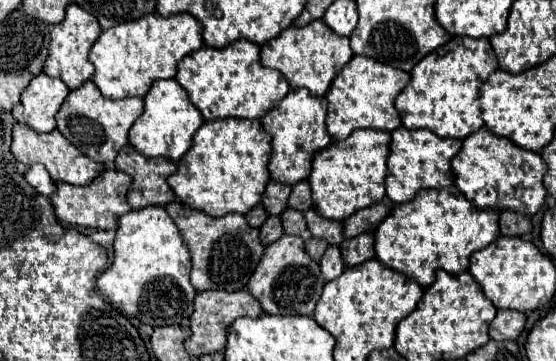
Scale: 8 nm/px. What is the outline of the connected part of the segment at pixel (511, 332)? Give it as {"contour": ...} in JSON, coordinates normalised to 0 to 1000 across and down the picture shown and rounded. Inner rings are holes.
{"contour":[[[899,856],[881,900],[881,934],[892,945],[910,945],[910,939],[928,939],[939,911],[942,911],[946,878],[935,861],[906,861]]]}

